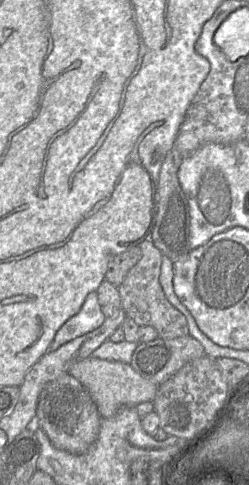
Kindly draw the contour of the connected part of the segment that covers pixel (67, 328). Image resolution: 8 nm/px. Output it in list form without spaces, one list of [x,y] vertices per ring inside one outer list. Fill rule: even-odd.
[[[96,291],[90,292],[80,310],[69,318],[56,332],[48,352],[100,327],[106,317],[102,313]]]

